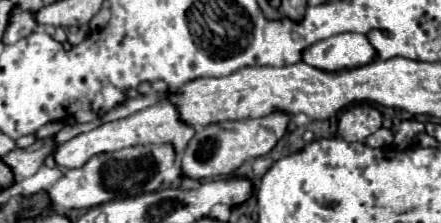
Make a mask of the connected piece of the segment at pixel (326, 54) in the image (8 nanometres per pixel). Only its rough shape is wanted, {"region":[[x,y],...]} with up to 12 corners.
{"region":[[337,34],[305,48],[303,62],[325,72],[377,58],[367,36]]}

